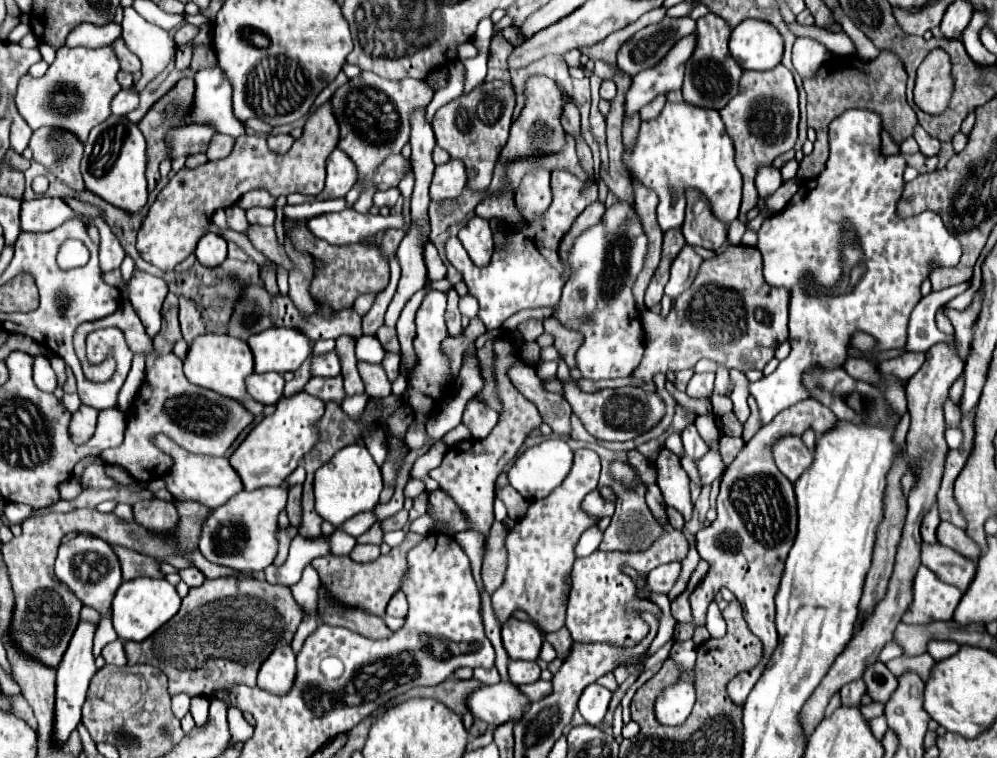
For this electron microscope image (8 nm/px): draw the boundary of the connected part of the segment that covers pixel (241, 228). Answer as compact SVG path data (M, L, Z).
M237 204L226 210L228 227L237 232L245 232L249 223L246 219L245 210Z

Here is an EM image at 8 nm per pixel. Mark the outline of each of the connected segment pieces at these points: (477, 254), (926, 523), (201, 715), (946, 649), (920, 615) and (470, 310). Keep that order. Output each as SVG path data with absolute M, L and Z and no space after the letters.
M480 216L470 218L460 228L458 238L460 238L462 246L466 248L466 252L472 258L474 264L486 266L490 262L492 242L490 242L490 224L488 224L488 220L484 220Z
M934 502L932 508L926 512L926 516L924 516L924 520L922 520L920 532L922 532L922 540L924 540L924 542L930 542L930 544L936 542L936 526L938 526L938 524L940 524L938 506L936 506L936 502Z
M202 696L192 698L192 706L190 706L190 714L196 720L196 726L202 726L208 720L208 700L204 700Z
M931 640L927 646L927 652L935 661L940 661L955 654L961 645L953 641Z
M920 566L912 584L912 604L904 612L904 624L930 624L936 620L952 620L952 614L962 598L956 586L942 582L932 570Z
M464 296L460 298L460 312L462 316L468 316L468 318L476 318L478 316L478 302L474 300L474 296Z

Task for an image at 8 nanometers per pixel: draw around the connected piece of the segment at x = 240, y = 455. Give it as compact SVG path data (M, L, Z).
M304 390L292 396L282 396L276 404L276 412L272 416L266 416L258 426L254 426L246 440L230 456L232 468L240 474L244 482L244 490L280 486L298 468L306 452L310 452L310 448L314 448L314 444L318 442L316 422L322 418L322 414L324 402Z

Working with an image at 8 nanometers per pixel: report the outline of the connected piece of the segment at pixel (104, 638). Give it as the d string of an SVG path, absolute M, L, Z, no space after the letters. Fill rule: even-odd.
M111 615L102 616L102 618L100 618L100 624L98 624L96 638L94 638L94 654L100 656L100 650L102 650L108 642L112 642L112 640L116 640L116 638L118 638L118 636L116 636L116 632L114 632L114 628L112 628Z

